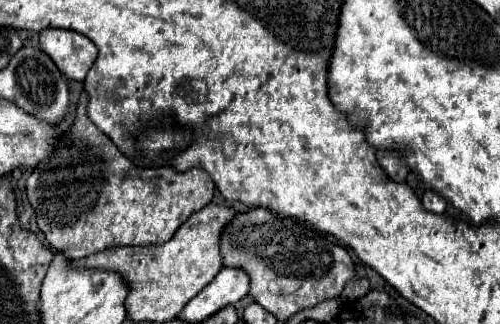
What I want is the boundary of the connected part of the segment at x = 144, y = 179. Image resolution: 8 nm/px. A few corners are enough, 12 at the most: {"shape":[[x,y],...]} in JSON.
{"shape":[[87,119],[27,179],[71,259],[163,243],[213,199],[205,169],[131,163]]}

